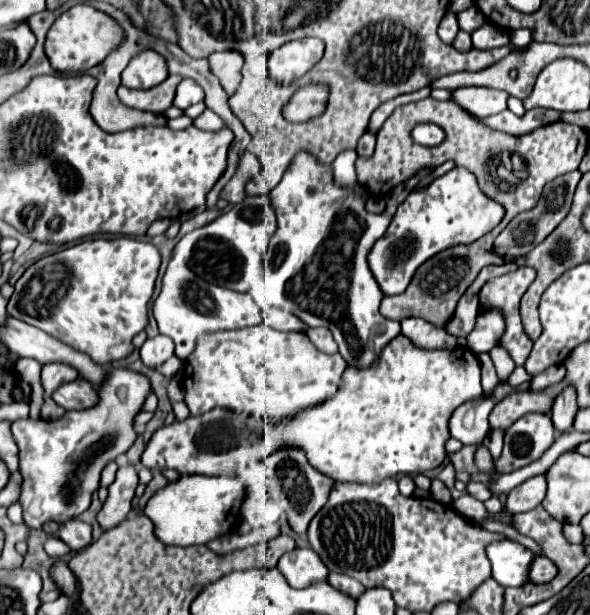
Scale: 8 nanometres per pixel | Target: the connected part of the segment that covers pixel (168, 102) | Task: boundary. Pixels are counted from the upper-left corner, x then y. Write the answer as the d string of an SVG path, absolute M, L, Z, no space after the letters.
M169 76L165 82L161 82L155 88L149 90L129 90L125 86L119 88L119 100L125 106L153 112L153 114L163 114L169 106L172 106L175 97L175 88L181 82L181 76Z

